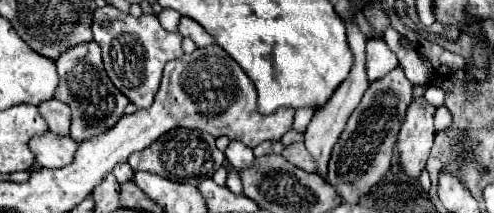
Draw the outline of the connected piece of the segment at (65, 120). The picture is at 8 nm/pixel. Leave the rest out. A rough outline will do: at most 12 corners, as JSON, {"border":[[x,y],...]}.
{"border":[[59,100],[39,106],[51,132],[69,136],[71,112]]}

